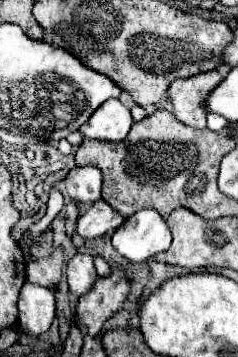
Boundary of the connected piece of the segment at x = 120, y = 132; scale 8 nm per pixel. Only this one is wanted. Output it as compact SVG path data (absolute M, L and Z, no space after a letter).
M110 99L94 111L90 121L82 125L82 135L88 139L120 143L128 135L132 123L134 119L130 111L118 99Z

